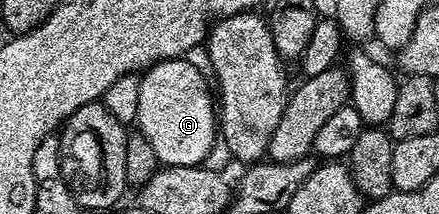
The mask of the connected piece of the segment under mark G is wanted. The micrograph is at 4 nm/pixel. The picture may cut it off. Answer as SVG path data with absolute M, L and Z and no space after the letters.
M184 57L157 62L140 75L136 129L147 138L161 166L200 166L219 138L215 94L206 75Z

